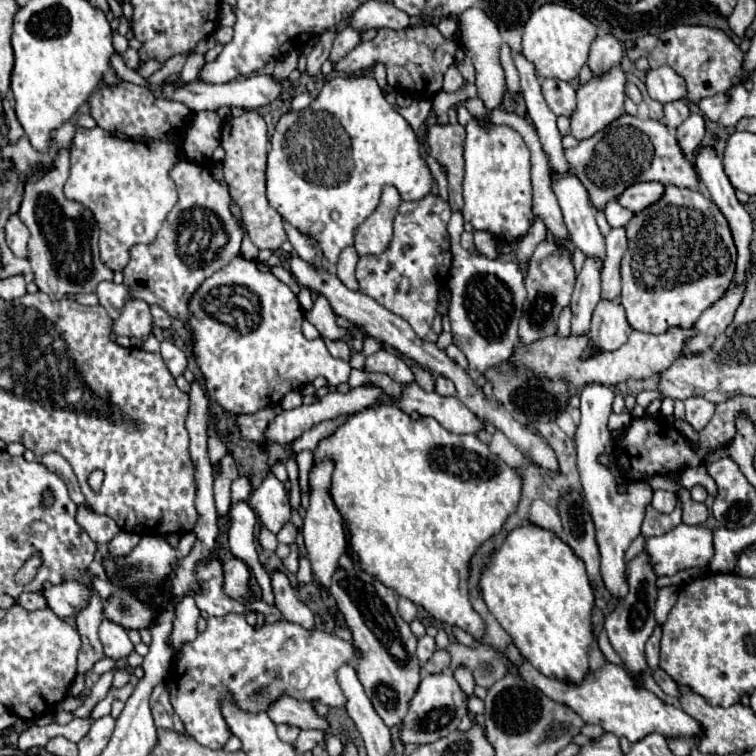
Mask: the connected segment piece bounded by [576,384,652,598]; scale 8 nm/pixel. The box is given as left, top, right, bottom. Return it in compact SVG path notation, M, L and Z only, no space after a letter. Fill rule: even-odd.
M588 384L580 394L580 412L582 420L576 430L576 450L578 450L578 472L582 478L584 498L592 508L592 520L596 526L596 542L602 556L602 580L608 592L614 598L624 598L628 594L628 580L626 580L626 560L624 554L630 542L638 536L638 524L644 518L644 506L652 500L652 488L646 482L630 484L626 494L616 492L616 478L614 474L598 464L598 454L612 450L612 434L606 428L608 416L612 414L612 400L614 392L610 386L604 384Z

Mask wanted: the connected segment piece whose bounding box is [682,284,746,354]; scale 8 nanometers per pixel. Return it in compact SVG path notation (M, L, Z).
M732 284L724 296L712 304L702 316L700 320L694 324L698 328L698 334L694 338L690 338L684 346L684 354L688 352L702 352L708 350L712 346L712 342L728 328L728 324L734 318L736 308L740 306L742 298L746 294L746 284Z

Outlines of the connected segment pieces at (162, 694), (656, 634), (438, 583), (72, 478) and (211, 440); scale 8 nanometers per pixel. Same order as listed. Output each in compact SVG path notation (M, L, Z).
M158 684L150 696L150 710L152 710L152 716L154 716L154 722L158 728L164 728L164 730L172 730L172 732L178 732L178 734L186 734L184 730L184 724L180 722L180 718L176 716L170 700L168 700L168 690L164 684Z
M656 624L650 640L646 642L646 660L648 660L648 668L650 672L658 666L658 654L660 654L660 638L662 638L662 626Z
M378 406L378 408L366 408L354 416L350 416L344 424L340 424L336 428L334 434L322 438L314 450L314 464L332 460L334 462L334 472L332 472L332 484L330 484L330 496L342 516L342 522L346 526L348 532L348 546L350 550L356 554L358 558L358 566L362 572L374 576L378 582L382 582L386 588L392 588L398 596L404 596L408 600L412 600L414 604L422 606L428 614L432 614L436 620L450 624L450 626L458 626L464 632L468 632L476 642L484 640L486 634L486 624L484 620L474 612L470 600L468 600L468 562L472 558L472 554L476 552L476 548L488 540L492 534L500 532L502 524L506 522L508 514L512 514L516 510L516 504L520 500L520 476L516 474L514 468L506 466L496 454L490 454L488 446L482 444L474 434L452 434L446 428L442 428L436 420L432 418L410 418L408 414L400 412L396 406Z
M48 452L48 454L42 454L40 456L40 462L54 474L58 474L66 486L68 486L68 492L70 492L70 498L76 502L76 504L86 504L82 492L80 492L80 486L78 486L78 480L76 480L76 474L72 470L72 466L68 464L68 460L64 456L60 456L58 452Z
M210 422L210 426L208 426L208 454L210 454L212 464L216 464L224 456L224 442L218 436L212 436L212 428L214 428L214 424Z

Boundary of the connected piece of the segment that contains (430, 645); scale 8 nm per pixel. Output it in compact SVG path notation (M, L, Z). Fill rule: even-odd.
M432 636L420 638L420 640L418 640L418 652L416 652L420 664L426 664L426 662L430 660L430 656L432 656L434 650L436 650L436 642L434 642Z

